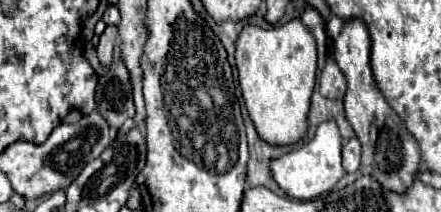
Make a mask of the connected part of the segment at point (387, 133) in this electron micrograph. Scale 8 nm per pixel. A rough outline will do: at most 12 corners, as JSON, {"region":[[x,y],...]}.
{"region":[[347,19],[335,63],[361,163],[405,193],[419,143],[377,89],[367,25]]}

